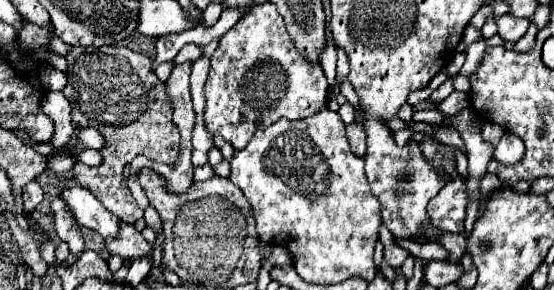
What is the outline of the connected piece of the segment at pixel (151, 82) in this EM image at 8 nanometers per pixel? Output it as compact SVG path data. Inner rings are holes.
M109 45L103 49L91 47L69 47L67 59L67 85L63 95L71 103L71 121L75 129L95 127L103 137L105 145L101 147L103 161L97 167L87 167L77 161L73 165L73 177L87 187L105 209L126 223L135 224L144 216L132 197L128 187L123 185L123 167L133 161L135 155L145 155L153 161L167 165L177 163L179 159L179 129L171 121L171 105L167 103L165 83L153 73L153 57L137 53L129 47Z

